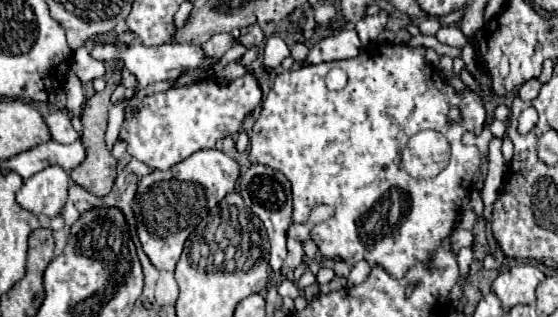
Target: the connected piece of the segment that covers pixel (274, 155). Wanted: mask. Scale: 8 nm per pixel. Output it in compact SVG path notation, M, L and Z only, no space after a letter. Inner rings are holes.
M374 44L374 46L368 46L360 52L360 56L352 58L352 60L340 60L340 62L322 62L322 64L316 64L316 66L310 66L310 64L304 64L300 66L298 70L286 70L282 74L276 76L268 96L264 98L262 102L262 110L260 110L260 116L258 120L254 122L252 126L252 134L250 134L250 162L252 164L264 164L264 166L270 166L278 172L282 172L290 184L292 184L292 198L294 198L294 222L306 222L312 208L318 206L318 204L330 204L334 208L334 216L316 224L312 228L312 240L316 242L318 250L324 254L324 258L332 258L332 260L344 260L346 264L356 264L358 260L366 260L368 264L380 264L382 268L386 268L394 278L402 278L410 266L422 262L432 250L436 250L440 246L440 242L452 232L454 228L454 220L456 220L456 212L462 198L470 194L472 190L472 174L476 172L476 168L480 166L480 152L476 146L466 146L462 142L462 136L466 132L472 132L472 134L480 134L482 132L482 126L484 126L484 120L486 120L486 110L484 110L484 104L482 104L482 98L480 94L474 94L470 90L464 92L464 96L458 96L456 90L446 84L438 70L432 70L430 64L426 64L424 60L424 48L410 48L406 44ZM332 68L342 68L346 74L348 74L348 84L344 90L340 92L332 92L326 88L326 74L328 70ZM450 106L458 106L460 108L460 122L448 122L448 110ZM420 130L436 130L436 132L442 132L442 134L448 134L448 142L452 146L452 156L450 156L450 162L448 166L434 178L428 178L428 180L418 180L418 178L412 178L406 170L400 170L402 166L402 146L404 142L408 142L416 132Z

